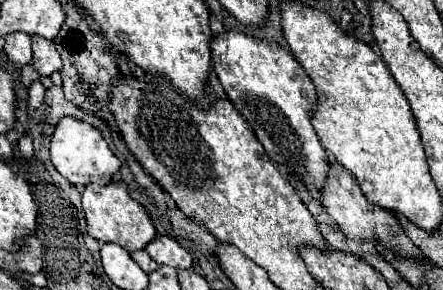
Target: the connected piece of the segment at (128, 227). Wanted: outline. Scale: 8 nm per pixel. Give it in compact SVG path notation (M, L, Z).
M111 181L107 185L87 185L83 189L83 213L87 219L87 233L101 243L117 243L125 251L133 253L143 249L147 241L155 239L155 227L147 209L129 195L129 187L123 181Z

